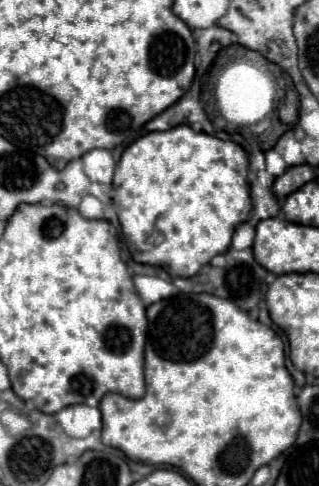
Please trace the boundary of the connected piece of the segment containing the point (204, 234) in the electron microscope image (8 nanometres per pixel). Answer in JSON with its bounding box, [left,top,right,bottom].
[113,124,251,278]

